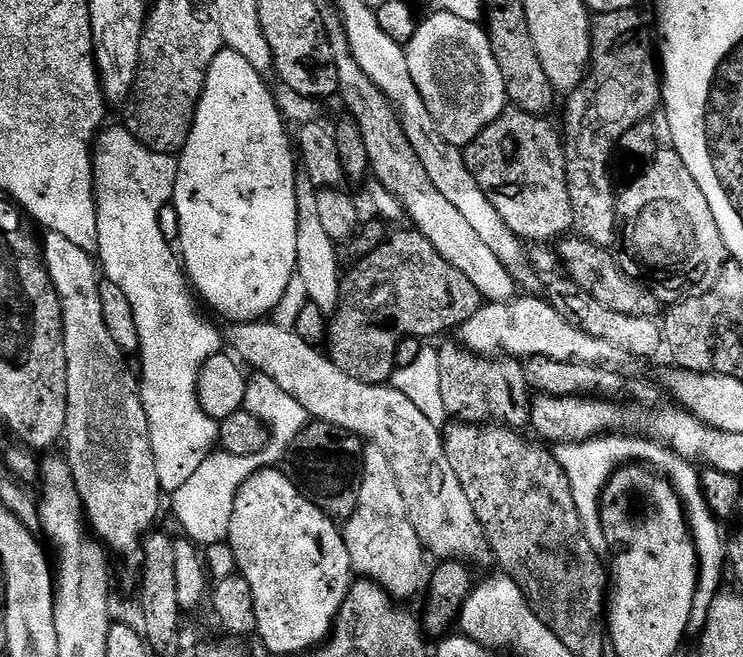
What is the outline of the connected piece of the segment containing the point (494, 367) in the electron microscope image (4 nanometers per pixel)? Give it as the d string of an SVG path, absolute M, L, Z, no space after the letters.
M456 342L439 345L438 351L442 401L449 417L466 424L503 424L517 430L529 427L530 389L519 359L478 356Z

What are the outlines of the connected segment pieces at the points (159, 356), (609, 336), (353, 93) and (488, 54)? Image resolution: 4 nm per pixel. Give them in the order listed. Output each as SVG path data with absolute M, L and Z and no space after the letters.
M117 126L117 128L105 127L103 131L97 135L92 149L92 182L94 185L94 195L96 198L96 217L98 218L98 246L95 255L98 257L99 267L102 269L103 275L106 277L107 283L118 286L118 290L122 290L122 294L126 294L126 299L130 302L130 310L134 310L134 326L138 326L138 338L140 339L140 350L138 359L140 359L140 372L138 368L138 383L140 386L140 397L144 403L146 410L146 418L148 419L148 429L150 430L150 446L154 454L154 466L158 474L158 482L160 483L161 493L171 494L177 492L193 474L196 473L198 466L205 462L209 453L217 447L220 438L220 426L217 421L212 420L206 414L206 410L202 410L202 406L198 402L198 374L200 367L210 359L211 356L219 356L222 352L222 332L219 332L212 324L207 324L202 317L196 313L197 301L194 299L193 293L190 291L189 281L186 279L186 273L182 267L181 261L178 259L177 253L170 245L164 241L164 232L160 229L160 211L171 205L172 195L174 194L174 186L176 185L176 175L178 174L178 160L175 155L167 152L155 152L145 146L141 140L131 136L127 128Z
M561 278L554 281L548 288L546 299L554 306L554 310L558 310L558 314L565 316L568 323L585 329L591 336L614 342L614 346L618 346L621 353L628 355L629 352L632 356L652 356L659 348L661 351L662 328L655 319L612 313L598 302L594 302L594 298L590 298L590 294L583 292L573 280Z
M325 15L324 25L328 31L328 40L332 43L332 53L340 79L338 96L339 99L344 99L346 112L352 115L361 127L369 154L369 169L375 183L381 184L386 190L390 190L390 194L399 198L404 205L407 219L412 219L411 227L422 233L430 246L434 246L434 250L438 250L438 254L442 254L442 258L446 258L446 262L454 266L454 270L462 270L462 274L466 274L466 278L470 278L470 282L478 286L485 301L505 304L513 299L517 295L518 285L512 273L506 266L502 266L502 262L498 262L494 250L490 250L490 246L486 246L486 242L482 242L482 238L474 234L470 222L466 222L466 218L462 218L462 214L454 210L454 205L447 198L438 194L406 138L397 111L384 97L382 90L378 90L378 86L370 82L362 66L358 66L358 62L352 57L348 36L343 30L339 15Z
M435 11L430 18L425 17L421 21L405 52L410 76L418 87L418 92L422 94L423 102L434 118L440 136L447 144L459 148L467 147L486 126L507 111L508 92L505 90L505 79L502 78L501 67L494 58L487 31L478 22L469 22L449 12Z

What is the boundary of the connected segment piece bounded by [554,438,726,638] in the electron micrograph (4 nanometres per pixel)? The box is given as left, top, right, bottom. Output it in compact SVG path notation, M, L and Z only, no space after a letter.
M593 438L578 440L570 444L561 444L555 449L556 461L562 466L566 478L570 482L570 490L574 494L574 506L578 510L578 518L582 522L582 530L586 533L600 532L600 496L604 486L612 479L617 468L629 462L643 462L659 472L665 480L669 480L672 489L680 495L680 503L684 505L684 515L688 517L688 530L692 533L694 550L698 567L696 570L696 588L694 603L691 607L690 622L687 624L688 636L699 637L705 628L710 606L714 598L720 596L726 574L726 533L720 529L721 521L710 510L700 485L701 469L693 461L682 458L670 448L659 442L644 440L612 440L616 438Z

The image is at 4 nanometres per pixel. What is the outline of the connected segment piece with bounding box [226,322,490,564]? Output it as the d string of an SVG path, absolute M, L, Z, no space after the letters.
M253 322L251 324L233 323L229 332L226 332L226 344L233 348L231 351L249 369L255 370L266 378L274 378L286 394L290 394L308 411L313 421L321 420L344 428L360 437L371 447L382 450L386 454L386 462L390 462L390 470L394 470L394 478L398 478L398 490L402 494L402 502L408 507L408 520L414 526L421 545L429 553L432 552L441 561L458 560L480 564L484 559L489 559L488 536L484 533L483 526L474 514L474 506L470 506L470 498L466 498L466 490L458 482L458 474L450 466L444 449L444 438L441 429L430 424L429 418L410 402L409 398L400 393L396 388L383 384L363 384L350 374L338 370L336 363L330 359L319 347L307 344L291 328L283 328L274 322Z

